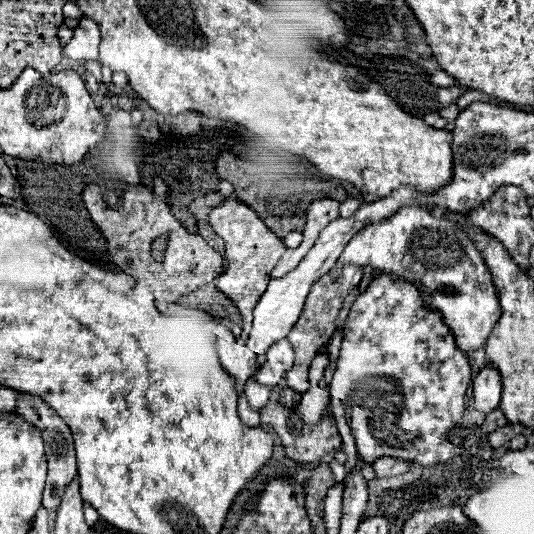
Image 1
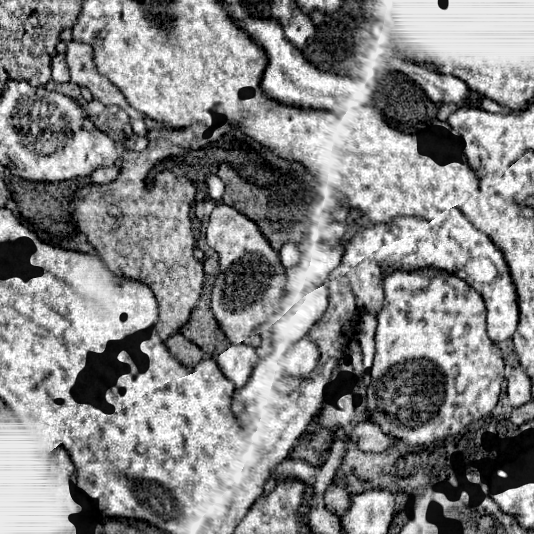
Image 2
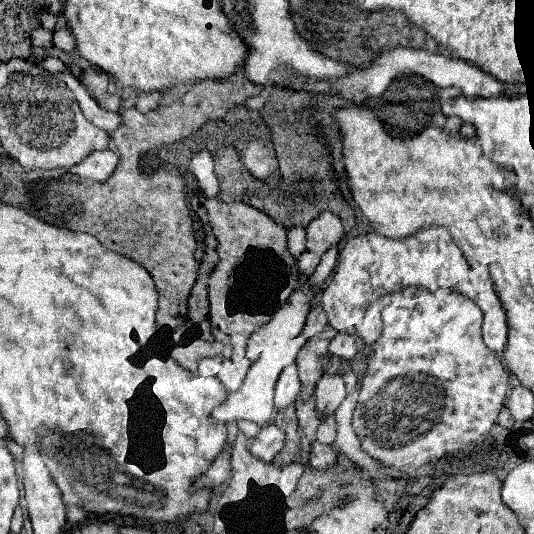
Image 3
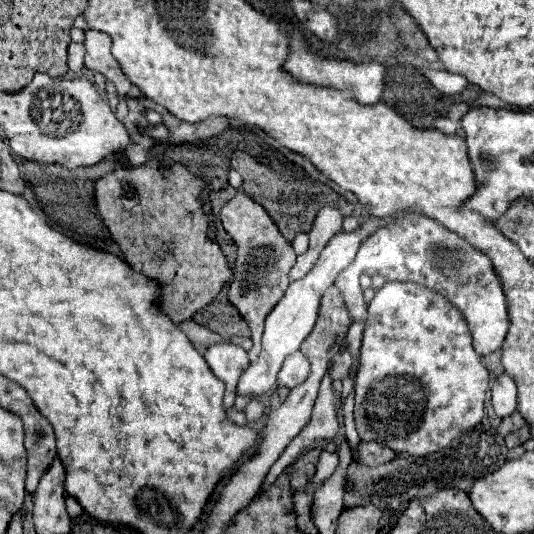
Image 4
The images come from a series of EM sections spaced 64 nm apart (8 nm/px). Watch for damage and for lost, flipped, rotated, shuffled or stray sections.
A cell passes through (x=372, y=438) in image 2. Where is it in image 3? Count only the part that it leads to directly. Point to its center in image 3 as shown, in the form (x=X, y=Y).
(x=319, y=457)

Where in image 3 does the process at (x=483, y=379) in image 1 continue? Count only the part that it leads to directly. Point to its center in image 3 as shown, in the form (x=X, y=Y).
(x=522, y=403)

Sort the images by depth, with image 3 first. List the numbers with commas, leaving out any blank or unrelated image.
3, 2, 4, 1

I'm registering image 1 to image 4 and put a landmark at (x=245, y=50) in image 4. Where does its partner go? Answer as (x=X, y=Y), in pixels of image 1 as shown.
(x=223, y=31)

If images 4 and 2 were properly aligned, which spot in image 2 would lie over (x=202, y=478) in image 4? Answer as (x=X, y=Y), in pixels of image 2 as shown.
(x=212, y=477)

